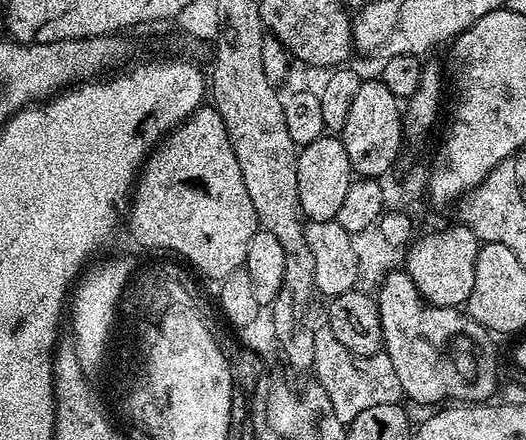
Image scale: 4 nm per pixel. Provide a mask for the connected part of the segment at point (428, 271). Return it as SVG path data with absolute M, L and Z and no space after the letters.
M455 225L443 231L434 231L431 235L415 238L405 252L404 270L410 274L410 280L416 285L426 302L433 307L461 308L472 293L472 283L476 281L476 255L480 240L470 227Z

